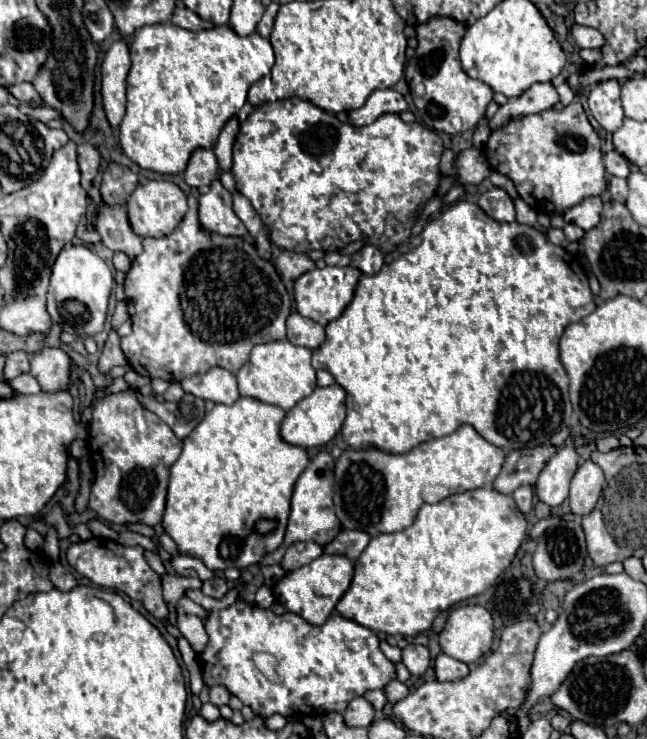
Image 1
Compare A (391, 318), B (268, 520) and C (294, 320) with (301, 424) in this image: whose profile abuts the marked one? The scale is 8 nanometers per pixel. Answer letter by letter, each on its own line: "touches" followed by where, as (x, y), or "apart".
A: touches (345, 403)
B: touches (287, 441)
C: apart

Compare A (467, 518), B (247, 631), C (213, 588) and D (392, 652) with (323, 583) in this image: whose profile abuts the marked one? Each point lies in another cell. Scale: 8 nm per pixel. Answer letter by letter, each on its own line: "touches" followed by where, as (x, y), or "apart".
A: touches (347, 588)
B: touches (308, 621)
C: apart
D: apart

